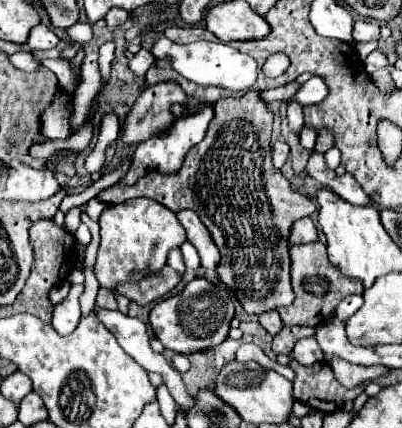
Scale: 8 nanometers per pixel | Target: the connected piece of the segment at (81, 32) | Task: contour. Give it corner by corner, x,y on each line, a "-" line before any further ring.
76,23
74,27
70,27
70,29
68,29
68,35
70,35
70,39
72,39
72,45
70,45
70,47
66,47
66,49
62,51
62,57
64,57
64,59
74,57
74,55
76,55
76,51
78,51
78,49
82,49
82,47
92,39
92,29
90,29
90,25

